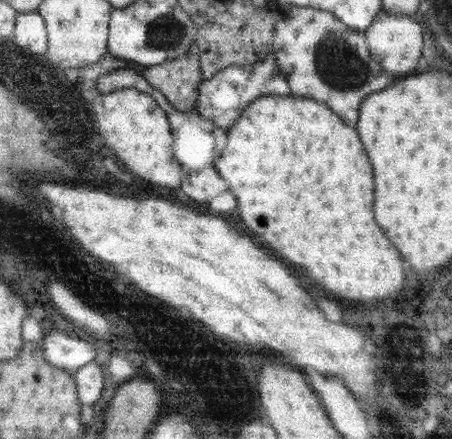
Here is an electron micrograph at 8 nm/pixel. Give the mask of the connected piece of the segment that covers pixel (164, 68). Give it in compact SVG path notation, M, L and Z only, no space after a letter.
M194 50L159 65L136 66L135 69L150 85L162 91L179 111L188 112L196 108L199 84L203 78L199 58Z

